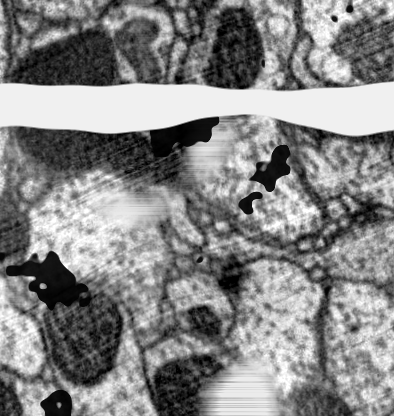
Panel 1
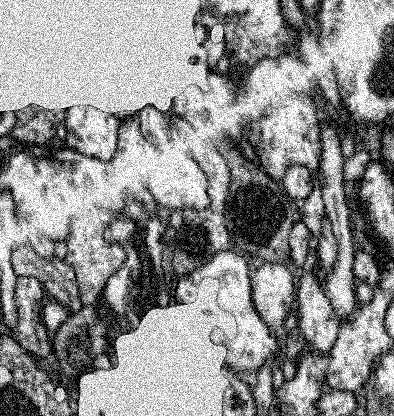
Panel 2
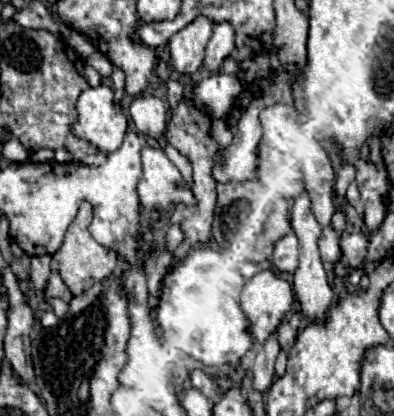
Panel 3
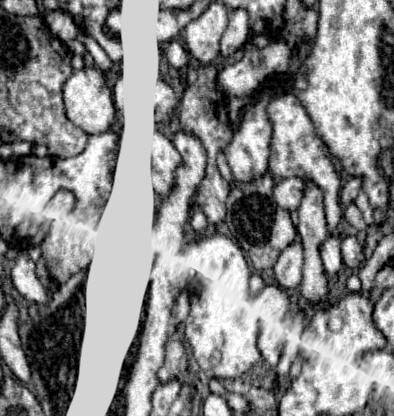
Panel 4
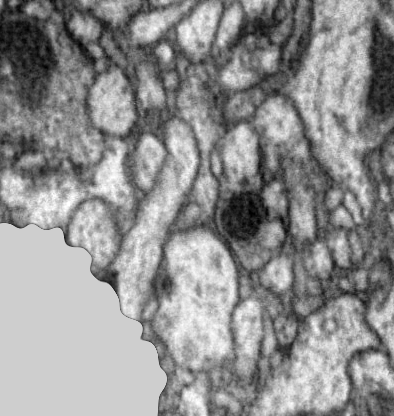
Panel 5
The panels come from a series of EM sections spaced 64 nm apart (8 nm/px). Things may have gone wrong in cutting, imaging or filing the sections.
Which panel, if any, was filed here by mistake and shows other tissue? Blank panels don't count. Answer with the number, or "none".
1

